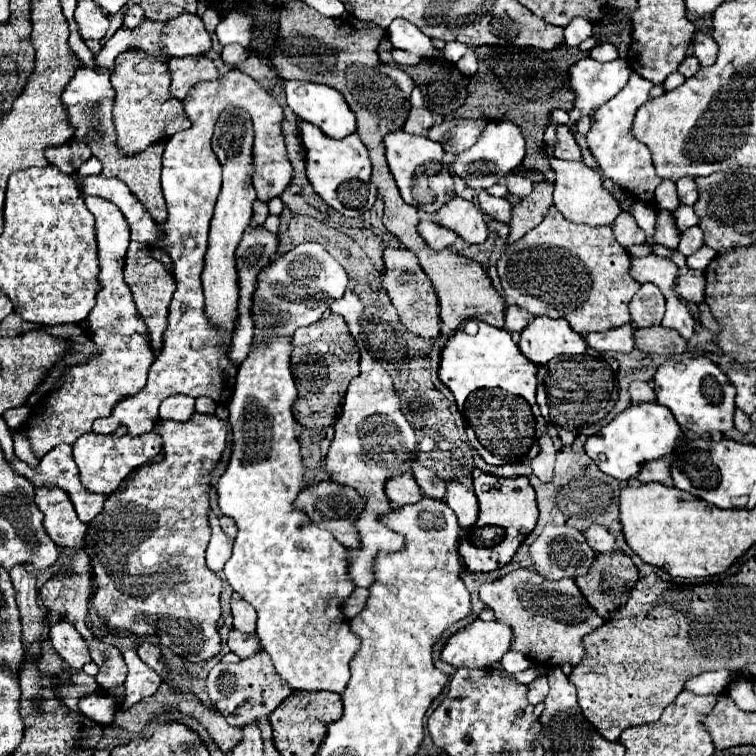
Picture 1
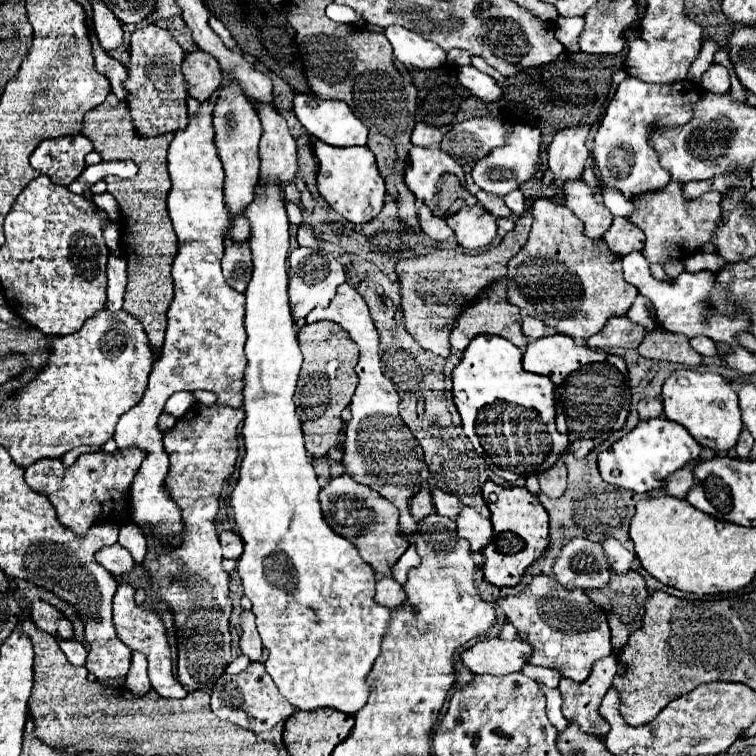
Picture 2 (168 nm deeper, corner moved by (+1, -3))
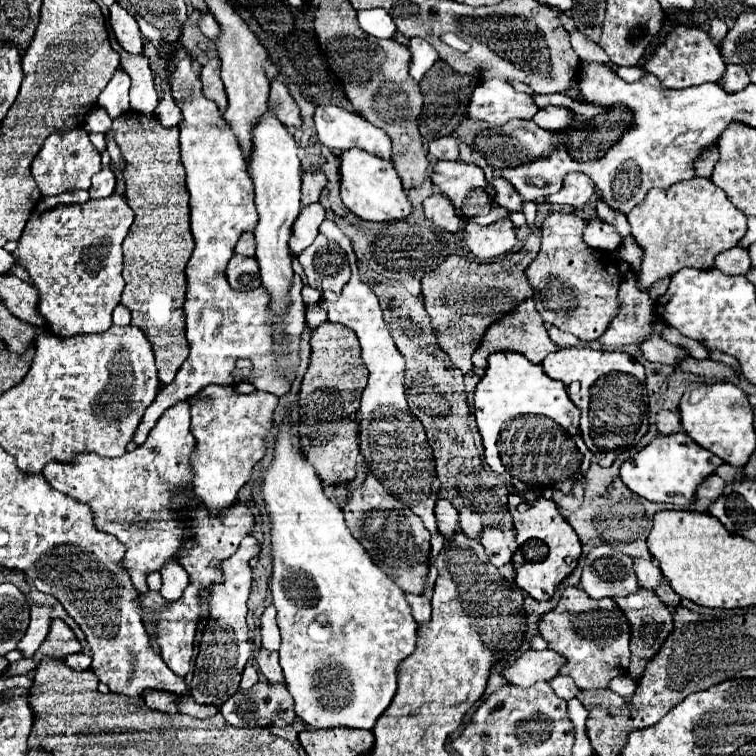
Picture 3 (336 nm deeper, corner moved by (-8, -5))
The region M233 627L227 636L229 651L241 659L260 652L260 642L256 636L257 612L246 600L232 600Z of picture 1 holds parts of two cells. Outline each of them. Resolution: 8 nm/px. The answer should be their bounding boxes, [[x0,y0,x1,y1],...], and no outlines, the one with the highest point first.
[[231,600,257,635],[226,627,260,659]]

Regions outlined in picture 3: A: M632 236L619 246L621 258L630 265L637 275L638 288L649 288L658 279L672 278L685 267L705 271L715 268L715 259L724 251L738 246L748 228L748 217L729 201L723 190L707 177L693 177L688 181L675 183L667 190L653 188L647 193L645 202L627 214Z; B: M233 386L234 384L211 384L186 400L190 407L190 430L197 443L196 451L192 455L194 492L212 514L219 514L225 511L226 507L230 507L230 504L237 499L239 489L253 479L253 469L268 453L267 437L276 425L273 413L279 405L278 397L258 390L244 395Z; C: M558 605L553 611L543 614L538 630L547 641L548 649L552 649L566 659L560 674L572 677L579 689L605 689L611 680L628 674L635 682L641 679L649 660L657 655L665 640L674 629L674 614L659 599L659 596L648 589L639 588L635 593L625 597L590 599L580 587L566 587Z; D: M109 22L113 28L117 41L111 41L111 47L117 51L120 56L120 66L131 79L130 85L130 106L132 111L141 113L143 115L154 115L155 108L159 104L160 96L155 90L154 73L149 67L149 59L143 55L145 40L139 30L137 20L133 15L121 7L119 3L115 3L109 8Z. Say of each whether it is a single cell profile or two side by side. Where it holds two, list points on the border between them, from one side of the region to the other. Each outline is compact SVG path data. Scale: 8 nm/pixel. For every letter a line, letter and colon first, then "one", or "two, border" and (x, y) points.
A: two, border (632, 236), (642, 250), (638, 275)
B: one
C: two, border (614, 598), (613, 600), (630, 626), (628, 673)
D: two, border (118, 41), (118, 44), (131, 54), (141, 54)

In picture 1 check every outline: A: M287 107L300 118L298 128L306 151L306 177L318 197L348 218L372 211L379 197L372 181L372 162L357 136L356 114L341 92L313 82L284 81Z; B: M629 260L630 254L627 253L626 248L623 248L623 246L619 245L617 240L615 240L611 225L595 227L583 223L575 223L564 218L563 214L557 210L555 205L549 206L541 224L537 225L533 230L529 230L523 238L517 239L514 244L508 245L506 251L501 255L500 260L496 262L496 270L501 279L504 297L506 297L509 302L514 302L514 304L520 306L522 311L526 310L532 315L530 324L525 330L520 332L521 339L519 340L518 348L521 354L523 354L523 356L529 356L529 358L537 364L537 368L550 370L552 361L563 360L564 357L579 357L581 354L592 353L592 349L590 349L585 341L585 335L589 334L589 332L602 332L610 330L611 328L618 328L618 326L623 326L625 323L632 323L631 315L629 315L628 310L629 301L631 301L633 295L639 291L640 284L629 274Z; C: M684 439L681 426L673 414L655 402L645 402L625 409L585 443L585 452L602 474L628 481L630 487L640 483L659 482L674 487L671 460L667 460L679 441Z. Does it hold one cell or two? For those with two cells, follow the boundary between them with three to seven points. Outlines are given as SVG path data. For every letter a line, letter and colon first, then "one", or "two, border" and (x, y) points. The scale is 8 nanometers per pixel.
A: two, border (300, 121), (308, 121), (328, 137), (338, 140), (356, 133)
B: two, border (532, 317), (563, 318), (577, 332), (584, 336)
C: two, border (666, 457), (651, 460), (634, 478), (628, 481)

